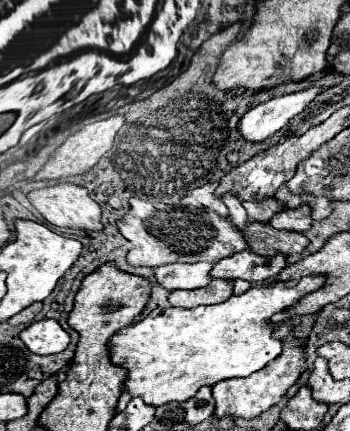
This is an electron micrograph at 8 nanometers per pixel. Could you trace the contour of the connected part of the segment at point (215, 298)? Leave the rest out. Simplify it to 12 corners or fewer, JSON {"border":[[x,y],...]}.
{"border":[[212,279],[200,289],[170,293],[174,307],[222,303],[232,295],[234,281]]}

